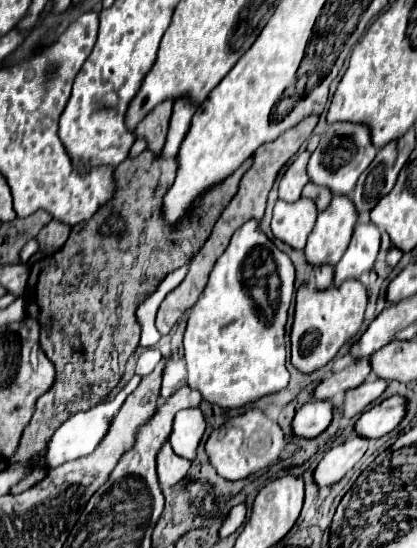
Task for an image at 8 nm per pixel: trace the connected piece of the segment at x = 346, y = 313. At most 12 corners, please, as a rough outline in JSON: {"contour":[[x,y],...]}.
{"contour":[[358,279],[324,291],[302,283],[292,365],[324,367],[362,327]]}

